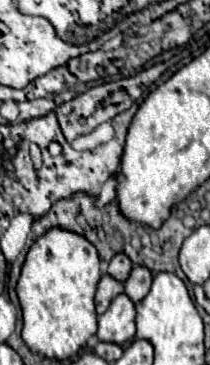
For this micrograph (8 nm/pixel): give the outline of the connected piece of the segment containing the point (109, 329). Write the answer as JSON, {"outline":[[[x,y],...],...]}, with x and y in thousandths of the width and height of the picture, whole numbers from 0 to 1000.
{"outline":[[[562,805],[524,844],[467,866],[467,932],[590,942],[648,921],[648,833],[600,811]]]}

